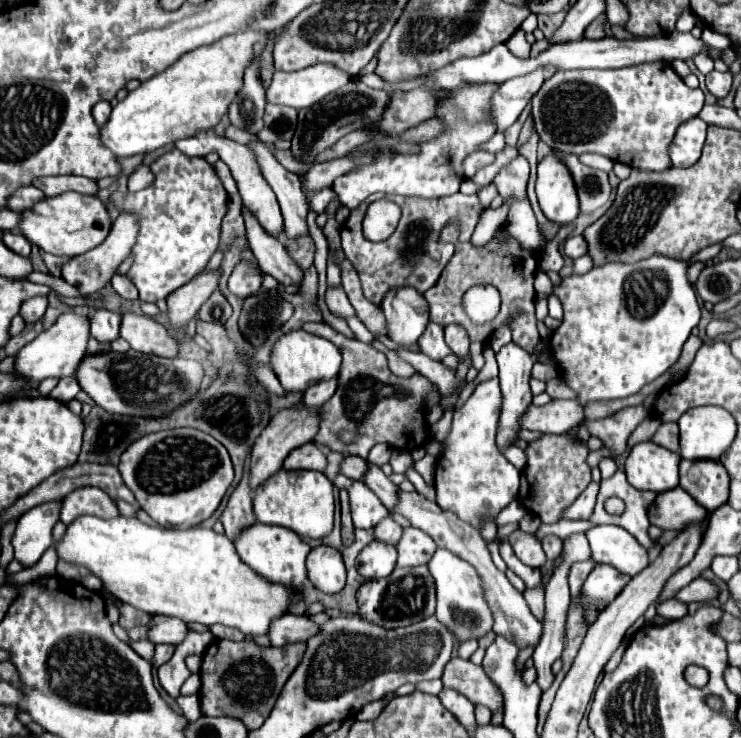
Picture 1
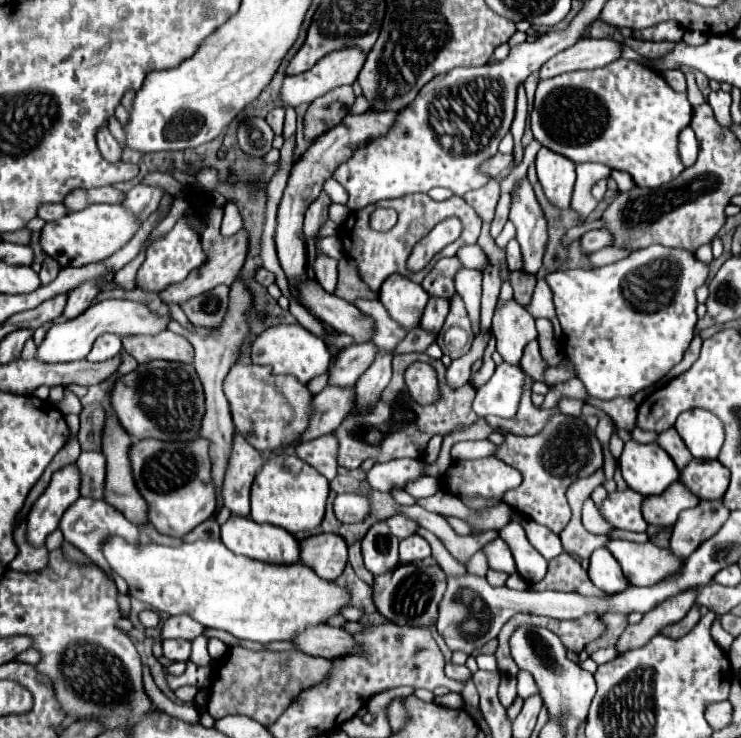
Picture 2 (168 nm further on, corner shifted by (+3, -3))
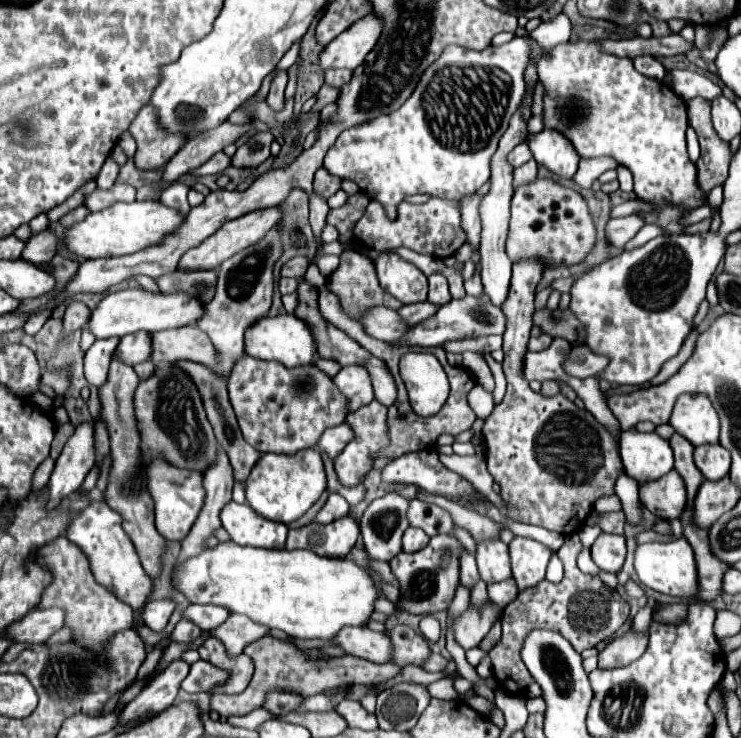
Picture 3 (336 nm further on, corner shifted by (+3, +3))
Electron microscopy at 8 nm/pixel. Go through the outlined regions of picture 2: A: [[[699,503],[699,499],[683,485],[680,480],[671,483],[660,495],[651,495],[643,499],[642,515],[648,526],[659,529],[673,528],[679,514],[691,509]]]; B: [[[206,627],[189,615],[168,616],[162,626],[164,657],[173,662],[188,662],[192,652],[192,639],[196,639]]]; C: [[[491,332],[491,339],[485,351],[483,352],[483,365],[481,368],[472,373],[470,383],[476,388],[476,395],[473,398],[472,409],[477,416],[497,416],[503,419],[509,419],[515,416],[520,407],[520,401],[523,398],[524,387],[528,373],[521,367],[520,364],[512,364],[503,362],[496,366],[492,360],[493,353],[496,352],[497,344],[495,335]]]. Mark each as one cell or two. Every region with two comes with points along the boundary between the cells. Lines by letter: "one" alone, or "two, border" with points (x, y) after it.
A: one
B: two, border (163, 640), (165, 638), (187, 638), (191, 641)
C: two, border (497, 366), (487, 382), (476, 389)

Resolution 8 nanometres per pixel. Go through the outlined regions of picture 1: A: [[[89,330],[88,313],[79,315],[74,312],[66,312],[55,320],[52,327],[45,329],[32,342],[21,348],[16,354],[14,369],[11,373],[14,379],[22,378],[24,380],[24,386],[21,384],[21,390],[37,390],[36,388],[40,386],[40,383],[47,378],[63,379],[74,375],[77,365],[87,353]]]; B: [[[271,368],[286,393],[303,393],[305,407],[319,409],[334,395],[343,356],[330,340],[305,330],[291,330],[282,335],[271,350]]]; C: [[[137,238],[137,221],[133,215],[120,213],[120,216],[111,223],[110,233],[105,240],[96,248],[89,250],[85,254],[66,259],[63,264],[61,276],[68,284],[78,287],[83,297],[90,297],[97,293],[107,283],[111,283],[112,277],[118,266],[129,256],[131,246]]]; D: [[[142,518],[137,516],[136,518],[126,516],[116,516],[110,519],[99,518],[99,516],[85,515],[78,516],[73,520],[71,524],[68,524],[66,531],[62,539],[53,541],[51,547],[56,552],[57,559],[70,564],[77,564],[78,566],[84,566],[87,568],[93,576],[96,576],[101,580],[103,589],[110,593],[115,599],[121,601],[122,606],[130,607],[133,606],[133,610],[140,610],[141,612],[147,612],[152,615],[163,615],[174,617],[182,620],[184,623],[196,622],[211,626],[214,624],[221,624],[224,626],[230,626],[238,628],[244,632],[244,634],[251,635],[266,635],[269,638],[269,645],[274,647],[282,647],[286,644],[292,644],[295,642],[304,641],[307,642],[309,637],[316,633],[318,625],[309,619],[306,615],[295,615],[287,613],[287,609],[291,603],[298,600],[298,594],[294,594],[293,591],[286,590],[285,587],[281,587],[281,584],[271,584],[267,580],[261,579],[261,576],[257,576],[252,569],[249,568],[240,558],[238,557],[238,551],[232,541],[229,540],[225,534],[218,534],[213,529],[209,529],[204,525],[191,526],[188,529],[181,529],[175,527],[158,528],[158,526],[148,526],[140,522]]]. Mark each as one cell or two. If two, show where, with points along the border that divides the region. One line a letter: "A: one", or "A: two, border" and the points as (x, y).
A: one
B: two, border (336, 377), (333, 376), (322, 382), (314, 383), (303, 393)
C: one
D: two, border (287, 613), (277, 616), (268, 625), (265, 631), (266, 634)

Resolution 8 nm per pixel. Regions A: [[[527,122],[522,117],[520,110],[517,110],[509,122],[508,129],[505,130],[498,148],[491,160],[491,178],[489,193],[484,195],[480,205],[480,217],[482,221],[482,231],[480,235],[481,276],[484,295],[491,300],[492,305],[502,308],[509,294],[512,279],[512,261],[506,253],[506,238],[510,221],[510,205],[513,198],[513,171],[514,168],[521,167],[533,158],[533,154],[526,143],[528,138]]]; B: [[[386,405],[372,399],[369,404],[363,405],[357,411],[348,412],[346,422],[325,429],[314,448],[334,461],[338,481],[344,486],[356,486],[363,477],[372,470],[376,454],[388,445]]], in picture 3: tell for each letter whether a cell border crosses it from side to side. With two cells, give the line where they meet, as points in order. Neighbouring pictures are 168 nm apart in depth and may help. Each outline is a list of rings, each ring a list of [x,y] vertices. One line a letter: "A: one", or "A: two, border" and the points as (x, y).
A: two, border (525, 142), (517, 144), (506, 156), (506, 160), (513, 168)
B: two, border (345, 422), (350, 427), (353, 436), (336, 455), (334, 460)

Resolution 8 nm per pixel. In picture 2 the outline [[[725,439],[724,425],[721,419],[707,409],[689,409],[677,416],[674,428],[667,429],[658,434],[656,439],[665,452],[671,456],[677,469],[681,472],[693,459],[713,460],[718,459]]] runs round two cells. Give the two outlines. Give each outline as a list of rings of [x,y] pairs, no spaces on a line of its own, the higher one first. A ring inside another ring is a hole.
[[[700,408],[683,411],[677,416],[674,428],[694,459],[718,459],[725,430],[715,414]]]
[[[675,428],[667,429],[661,434],[658,434],[656,442],[657,445],[671,456],[671,459],[673,459],[675,466],[680,472],[694,459]]]

